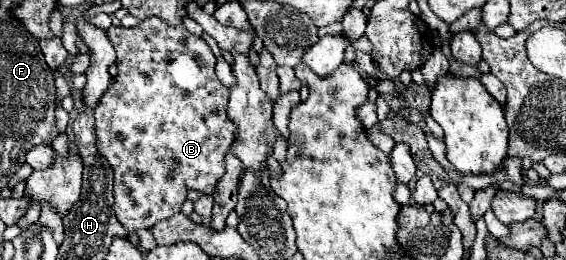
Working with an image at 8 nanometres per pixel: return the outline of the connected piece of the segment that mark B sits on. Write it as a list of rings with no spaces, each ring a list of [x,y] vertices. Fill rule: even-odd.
[[[149,17],[149,19],[143,19],[137,27],[131,27],[131,29],[125,29],[125,27],[109,27],[107,29],[107,35],[117,51],[117,67],[119,67],[119,75],[111,81],[109,89],[103,93],[99,105],[95,107],[95,133],[97,133],[97,149],[99,153],[109,161],[109,165],[113,167],[113,173],[115,173],[115,213],[117,213],[117,219],[119,223],[129,231],[129,233],[135,233],[139,229],[147,229],[151,227],[153,223],[161,221],[161,219],[167,219],[175,213],[181,211],[181,205],[187,201],[187,193],[193,191],[193,189],[199,189],[207,195],[211,195],[219,183],[219,179],[225,175],[225,153],[227,149],[233,145],[235,141],[235,123],[229,119],[227,115],[227,101],[229,101],[229,89],[217,79],[215,75],[215,55],[211,53],[209,45],[197,37],[197,35],[191,35],[183,25],[177,25],[177,27],[171,27],[167,25],[161,17]]]

